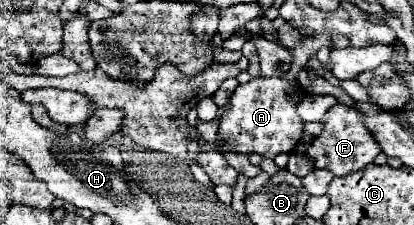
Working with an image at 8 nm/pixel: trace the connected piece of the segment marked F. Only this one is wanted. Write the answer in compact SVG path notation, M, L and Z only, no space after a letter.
M335 104L327 110L327 114L319 120L323 124L323 130L319 136L313 138L309 144L305 156L313 162L315 168L323 168L333 172L333 176L347 176L351 172L357 172L373 162L377 154L381 154L381 148L373 144L371 132L365 132L365 124L361 124L363 112L357 112L345 104Z

